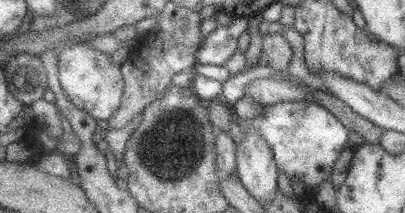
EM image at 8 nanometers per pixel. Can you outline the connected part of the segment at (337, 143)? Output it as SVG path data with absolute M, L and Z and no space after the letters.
M280 102L264 105L263 116L253 119L242 119L239 116L239 127L246 132L258 130L268 142L278 170L283 171L290 179L304 182L308 190L318 190L318 186L332 173L340 153L350 144L350 131L325 107L314 102Z

